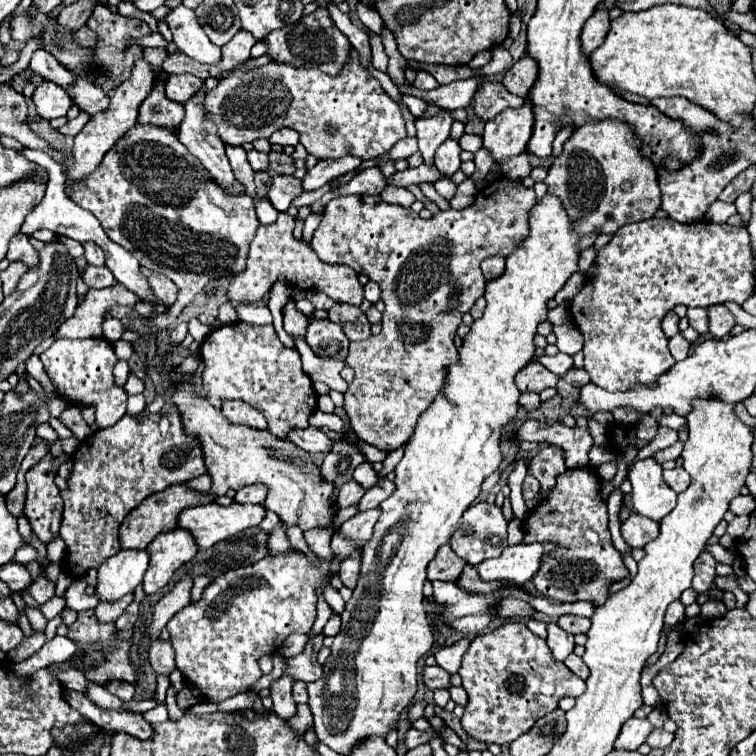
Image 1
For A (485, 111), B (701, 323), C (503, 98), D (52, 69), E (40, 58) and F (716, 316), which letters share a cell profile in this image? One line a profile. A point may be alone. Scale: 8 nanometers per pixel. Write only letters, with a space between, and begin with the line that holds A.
A C
B
D E
F

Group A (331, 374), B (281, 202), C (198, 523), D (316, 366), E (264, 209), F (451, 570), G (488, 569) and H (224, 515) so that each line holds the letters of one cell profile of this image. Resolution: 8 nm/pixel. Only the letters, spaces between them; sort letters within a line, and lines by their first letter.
A D
B
C H
E
F
G

